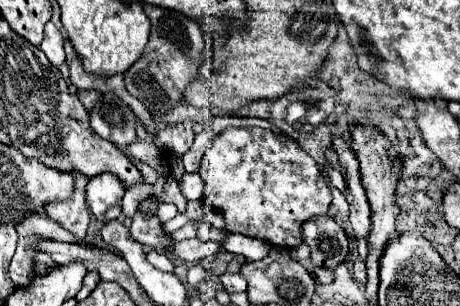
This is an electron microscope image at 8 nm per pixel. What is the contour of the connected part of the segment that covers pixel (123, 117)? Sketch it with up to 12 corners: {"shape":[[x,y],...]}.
{"shape":[[117,96],[89,112],[93,130],[127,148],[137,142],[135,112]]}

